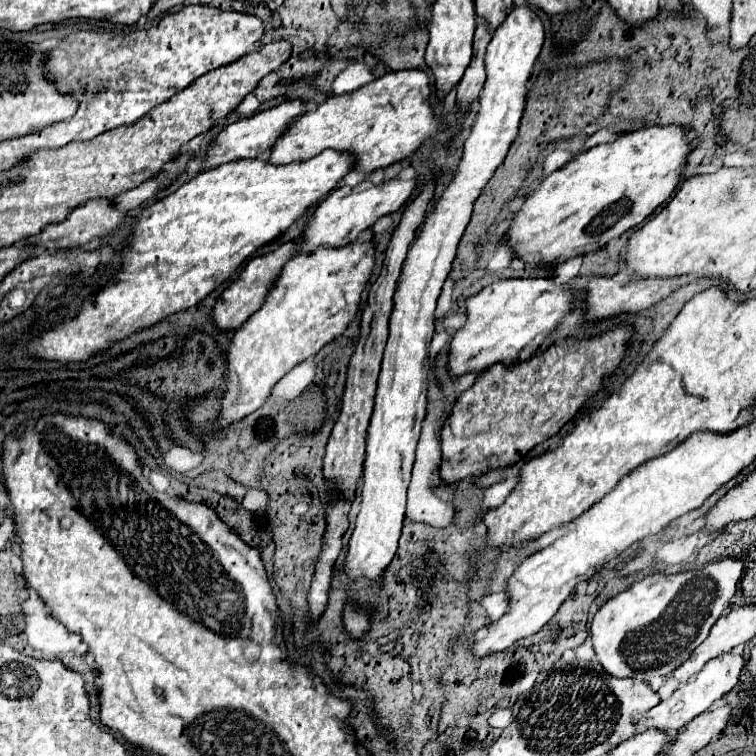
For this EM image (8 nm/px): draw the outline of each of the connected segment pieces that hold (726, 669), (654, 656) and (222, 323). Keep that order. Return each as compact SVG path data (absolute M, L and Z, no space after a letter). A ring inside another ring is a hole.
M733 648L731 652L725 652L717 658L713 658L689 684L681 686L679 690L673 692L671 698L659 702L655 708L651 708L649 712L645 712L637 726L643 730L649 730L649 728L659 728L659 730L667 730L667 732L677 732L679 728L687 726L693 718L697 718L699 714L703 714L705 710L709 710L721 696L725 696L727 692L731 692L737 684L739 684L739 676L741 676L741 670L745 668L747 664L747 658L743 656L743 650L737 650Z
M721 558L703 568L679 574L649 574L627 590L609 598L593 618L591 638L601 666L617 678L651 682L677 670L691 652L709 636L729 600L735 596L745 564Z
M293 240L293 242L281 244L277 250L269 252L269 254L251 258L251 260L247 262L247 266L243 268L243 272L239 274L239 278L225 288L225 292L221 294L221 298L219 298L217 304L213 306L213 320L215 320L215 324L217 324L221 330L235 330L235 328L239 328L253 312L257 312L257 310L263 306L269 290L273 288L273 282L279 278L283 264L287 264L287 262L295 256L297 248L299 248L299 242Z

